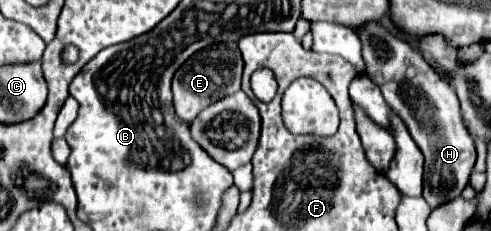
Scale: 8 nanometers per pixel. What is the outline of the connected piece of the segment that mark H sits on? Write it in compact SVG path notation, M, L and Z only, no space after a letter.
M381 22L359 26L357 36L363 46L363 60L369 78L381 88L389 106L405 122L411 138L425 156L423 198L431 208L461 196L475 164L475 144L461 118L455 90L425 62L425 58L405 40L391 34Z

